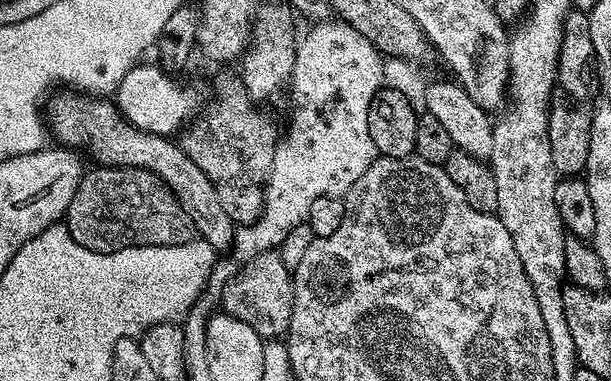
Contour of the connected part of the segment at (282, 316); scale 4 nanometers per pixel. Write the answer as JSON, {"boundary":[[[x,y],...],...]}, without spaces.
{"boundary":[[[266,250],[239,266],[235,276],[219,288],[218,295],[223,312],[249,324],[264,340],[277,340],[287,334],[293,317],[292,271],[279,250]]]}

